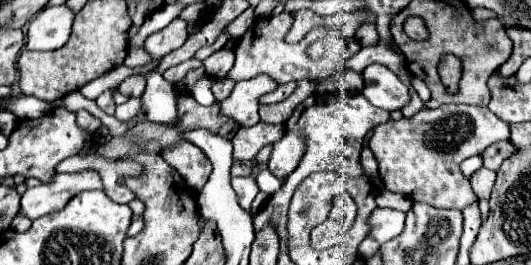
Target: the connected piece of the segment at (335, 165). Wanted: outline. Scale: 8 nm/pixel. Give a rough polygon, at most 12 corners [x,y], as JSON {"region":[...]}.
{"region":[[361,92],[313,96],[287,120],[307,142],[297,170],[253,218],[283,240],[311,172],[361,178],[365,134],[389,120]]}

